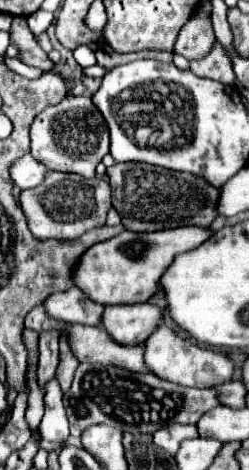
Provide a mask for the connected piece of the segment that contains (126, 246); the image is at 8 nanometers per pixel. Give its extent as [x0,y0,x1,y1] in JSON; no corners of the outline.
[71,228,211,304]

